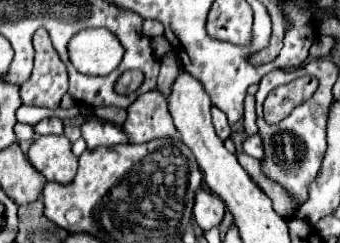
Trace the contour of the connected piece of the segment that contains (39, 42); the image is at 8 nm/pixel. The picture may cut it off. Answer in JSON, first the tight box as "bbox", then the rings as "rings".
{"bbox":[19,28,67,108],"rings":[[[39,28],[33,36],[35,66],[31,78],[19,88],[21,102],[25,106],[57,108],[67,94],[67,70],[61,64],[51,38],[45,28]]]}

